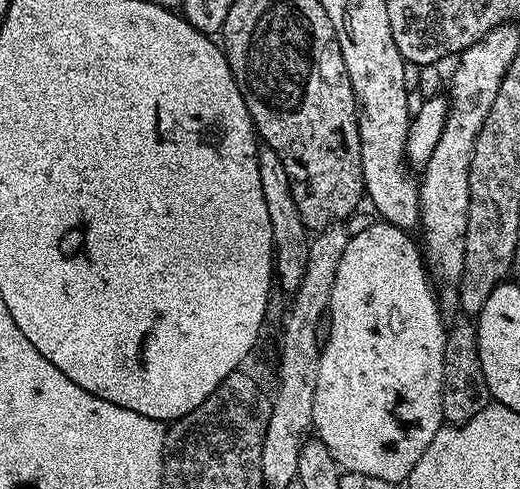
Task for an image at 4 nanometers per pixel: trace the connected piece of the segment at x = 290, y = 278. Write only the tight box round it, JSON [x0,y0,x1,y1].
[258,148,309,296]

